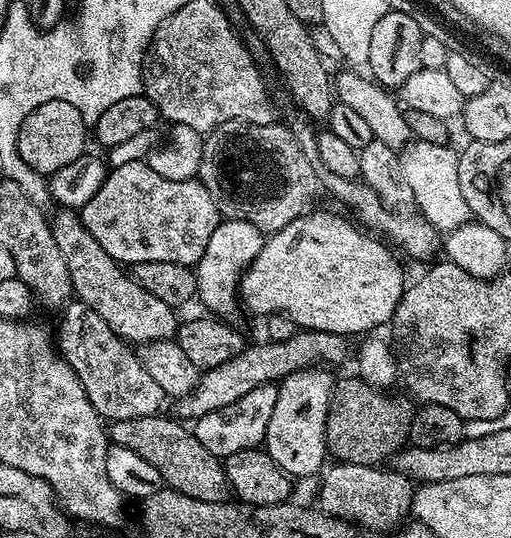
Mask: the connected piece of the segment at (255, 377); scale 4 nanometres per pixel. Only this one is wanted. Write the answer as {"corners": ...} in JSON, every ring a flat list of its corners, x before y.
{"corners":[[301,329,290,336,290,340,261,346,249,345,238,356,226,360,226,364,218,364,218,368,203,371,196,387,189,394,175,399,175,417,180,420,195,420,218,408,226,408,226,404,234,404,234,400,242,400,242,396,246,396,246,392,254,392,254,388,278,384,283,378,299,370,316,368,321,364,336,368,339,362,348,358,348,342,349,339,343,334]]}

